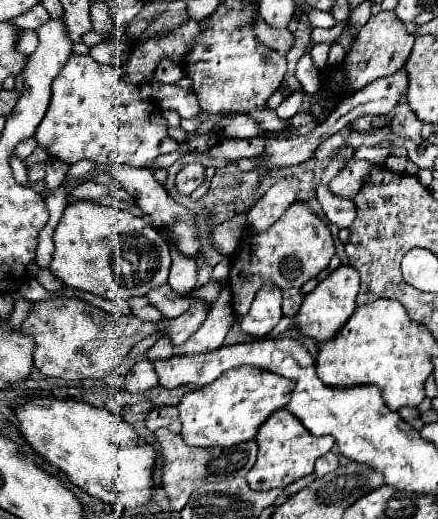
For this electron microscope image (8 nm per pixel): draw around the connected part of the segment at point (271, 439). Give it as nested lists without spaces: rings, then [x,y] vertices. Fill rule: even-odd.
[[[278,409],[260,425],[256,443],[258,443],[258,459],[254,467],[248,471],[246,479],[250,487],[256,491],[270,491],[276,487],[284,489],[292,481],[310,475],[314,471],[316,459],[332,449],[334,439],[312,435],[290,411]]]

